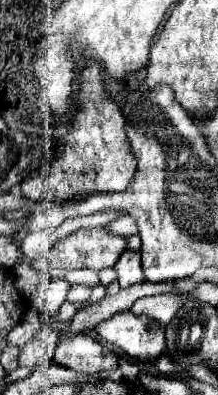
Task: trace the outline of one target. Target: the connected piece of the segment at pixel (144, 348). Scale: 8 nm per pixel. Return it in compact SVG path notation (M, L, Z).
M131 312L115 314L111 320L99 322L95 332L101 338L103 324L103 340L121 348L129 358L141 362L153 362L165 352L165 330L163 326L149 316L135 316Z

